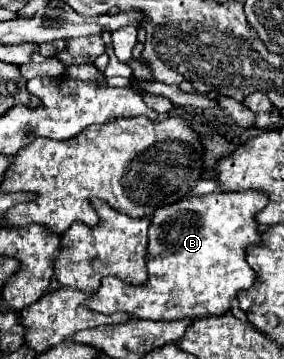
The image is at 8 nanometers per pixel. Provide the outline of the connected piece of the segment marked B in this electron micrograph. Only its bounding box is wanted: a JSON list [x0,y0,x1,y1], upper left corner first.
[85,191,265,321]

